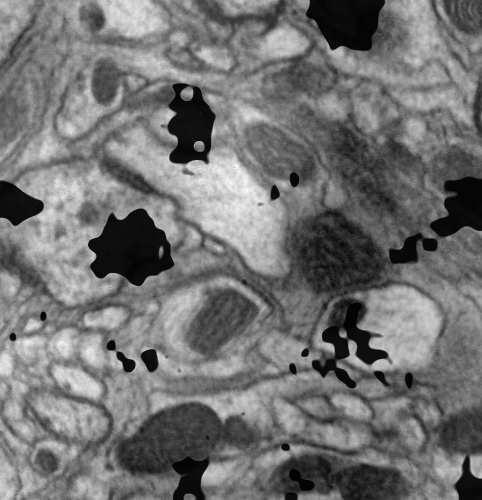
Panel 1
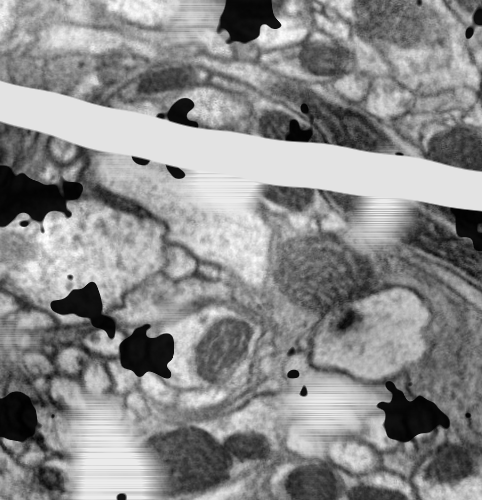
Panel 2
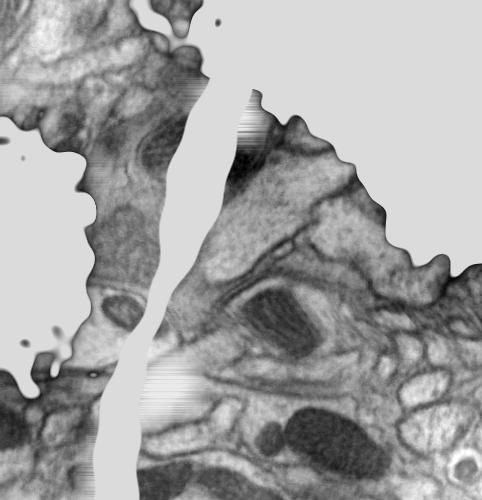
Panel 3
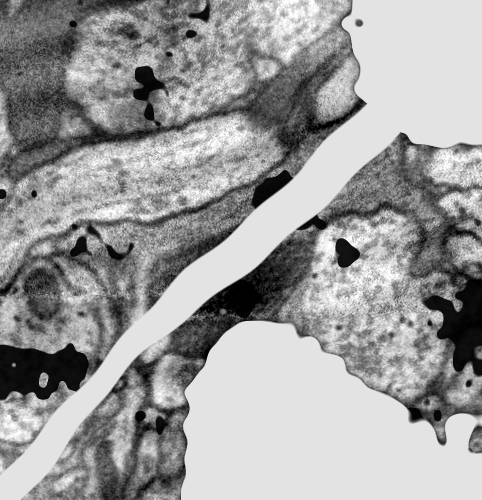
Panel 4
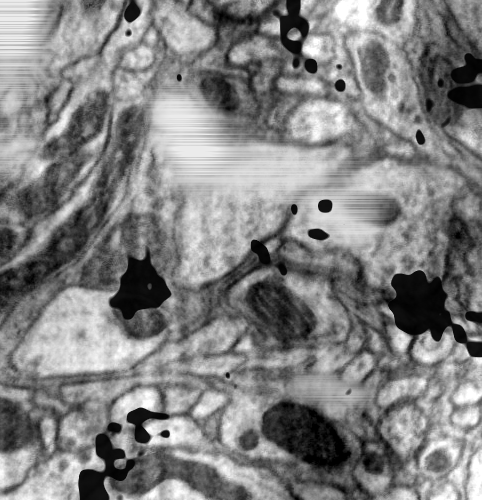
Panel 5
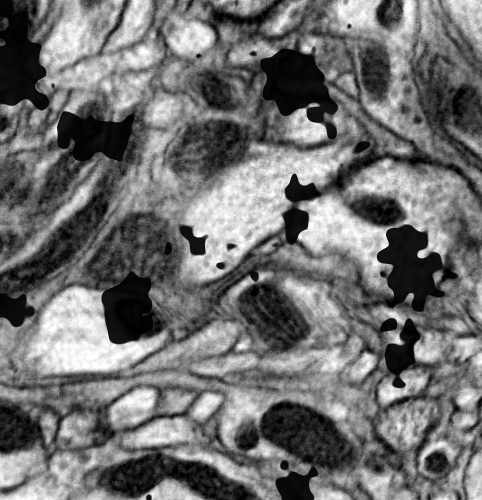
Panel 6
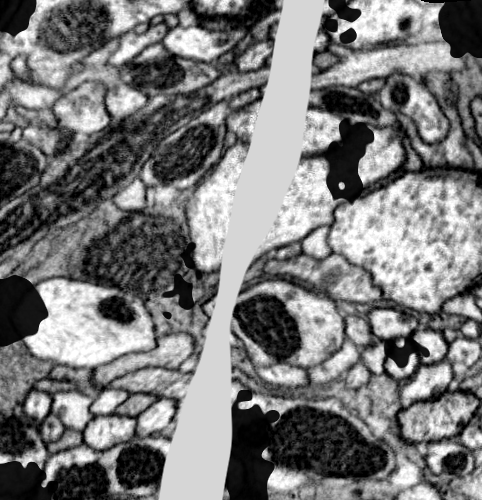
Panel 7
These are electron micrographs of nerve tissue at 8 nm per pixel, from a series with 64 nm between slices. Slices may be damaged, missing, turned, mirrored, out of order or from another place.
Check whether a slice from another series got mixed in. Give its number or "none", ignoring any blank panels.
4

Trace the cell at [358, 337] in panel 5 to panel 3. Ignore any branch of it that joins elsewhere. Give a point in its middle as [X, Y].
[369, 362]

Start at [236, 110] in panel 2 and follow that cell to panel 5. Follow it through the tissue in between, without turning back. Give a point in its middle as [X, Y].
[317, 121]

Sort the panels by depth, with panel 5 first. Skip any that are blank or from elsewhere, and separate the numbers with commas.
5, 6, 3, 1, 7, 2

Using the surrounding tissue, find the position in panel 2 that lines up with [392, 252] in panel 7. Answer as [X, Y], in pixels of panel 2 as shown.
[105, 271]

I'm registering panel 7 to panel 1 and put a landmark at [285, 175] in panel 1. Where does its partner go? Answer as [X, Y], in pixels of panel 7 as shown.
[182, 172]

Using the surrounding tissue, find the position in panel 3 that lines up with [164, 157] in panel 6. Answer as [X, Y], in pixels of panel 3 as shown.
[138, 151]

